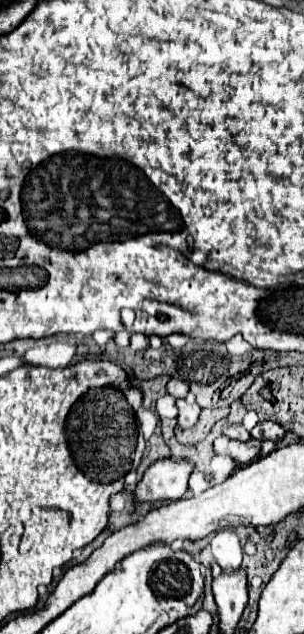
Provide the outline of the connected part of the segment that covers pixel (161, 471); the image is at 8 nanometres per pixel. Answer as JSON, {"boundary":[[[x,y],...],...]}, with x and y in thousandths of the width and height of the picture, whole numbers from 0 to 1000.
{"boundary":[[[533,724],[500,730],[467,759],[441,771],[447,793],[513,793],[592,787],[618,771],[618,752],[632,743],[625,727]]]}

